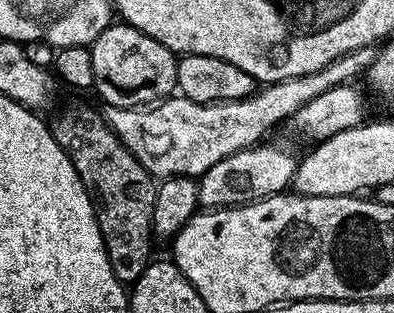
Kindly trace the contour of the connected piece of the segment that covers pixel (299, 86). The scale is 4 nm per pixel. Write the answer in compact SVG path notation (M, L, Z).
M372 47L360 48L354 52L343 54L335 58L323 70L315 70L315 74L303 74L295 78L280 80L278 84L266 84L258 87L253 95L242 100L220 100L214 104L200 104L191 102L186 96L174 94L157 103L140 108L110 108L104 109L103 115L115 135L121 139L123 146L135 154L137 161L148 170L154 178L168 178L171 176L192 176L200 178L215 162L223 162L231 154L235 154L244 148L252 148L253 145L262 143L265 136L276 124L287 122L290 117L299 111L311 98L319 98L319 94L327 94L340 84L348 84L356 81L356 76L366 71L373 62L375 55Z

